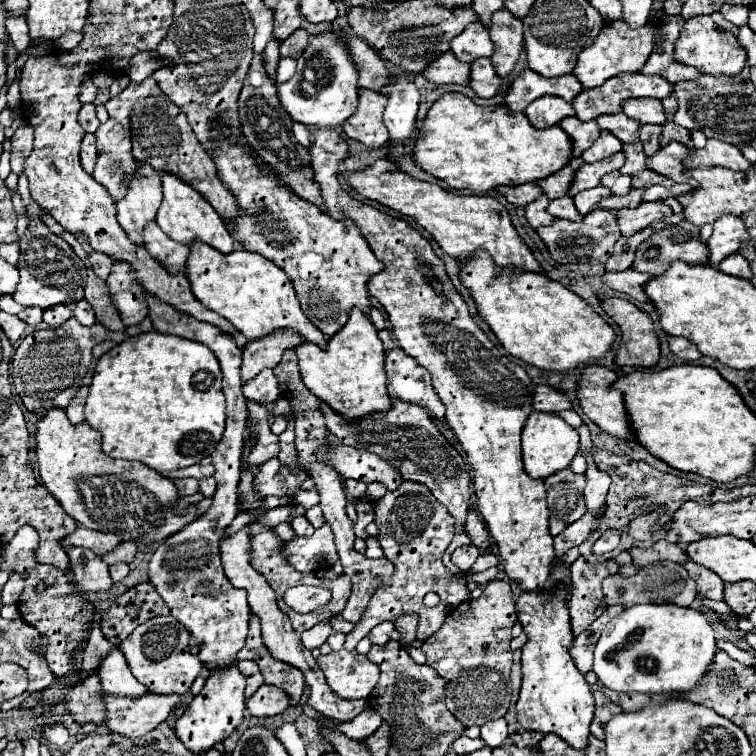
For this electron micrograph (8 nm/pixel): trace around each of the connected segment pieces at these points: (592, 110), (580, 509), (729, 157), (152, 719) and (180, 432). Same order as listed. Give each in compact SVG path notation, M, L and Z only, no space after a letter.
M621 73L613 79L607 79L597 89L583 89L575 99L573 107L577 111L577 119L593 121L605 113L619 113L621 101L631 97L653 97L665 99L671 95L671 83L661 79L659 75L643 75L643 73Z
M563 469L547 477L545 487L549 503L549 533L551 537L557 537L567 525L587 513L583 501L585 475L575 475L571 469Z
M707 139L707 145L703 149L689 147L689 159L685 161L685 167L695 169L697 165L719 165L733 171L747 171L751 167L751 163L741 155L735 145L719 139Z
M101 691L105 701L105 725L111 733L125 737L141 737L163 723L179 705L179 695L141 695L137 699L123 695L109 695Z
M149 331L149 333L141 333L137 337L129 337L127 341L119 343L117 347L113 347L111 351L107 351L95 367L95 375L93 375L93 383L89 387L89 395L87 395L87 403L85 403L85 421L95 427L97 431L101 431L103 441L101 447L103 451L113 457L113 459L131 459L131 461L141 461L143 465L147 465L153 471L159 471L161 475L179 469L179 467L189 467L199 463L201 459L209 457L213 453L213 449L217 447L223 431L225 431L225 395L221 391L221 369L217 363L217 357L213 355L213 351L197 341L189 341L177 335L165 335L165 333L157 333L157 331Z

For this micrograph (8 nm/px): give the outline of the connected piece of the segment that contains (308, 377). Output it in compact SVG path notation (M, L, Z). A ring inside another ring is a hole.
M357 307L351 311L347 325L329 339L327 351L313 343L303 343L295 349L295 353L299 357L299 369L305 387L309 387L317 399L327 403L343 419L357 421L365 415L389 411L391 397L387 393L385 349L377 329Z

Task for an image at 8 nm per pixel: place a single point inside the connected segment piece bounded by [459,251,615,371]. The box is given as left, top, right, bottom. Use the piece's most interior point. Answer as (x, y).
(536, 319)

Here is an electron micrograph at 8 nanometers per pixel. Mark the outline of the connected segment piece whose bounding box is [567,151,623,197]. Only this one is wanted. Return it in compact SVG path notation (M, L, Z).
M619 151L617 155L613 157L607 157L603 161L597 161L597 163L583 163L579 169L577 169L577 175L573 177L573 183L569 185L569 195L577 195L579 191L583 189L593 189L599 185L599 179L611 171L617 171L621 169L623 165L623 153Z

